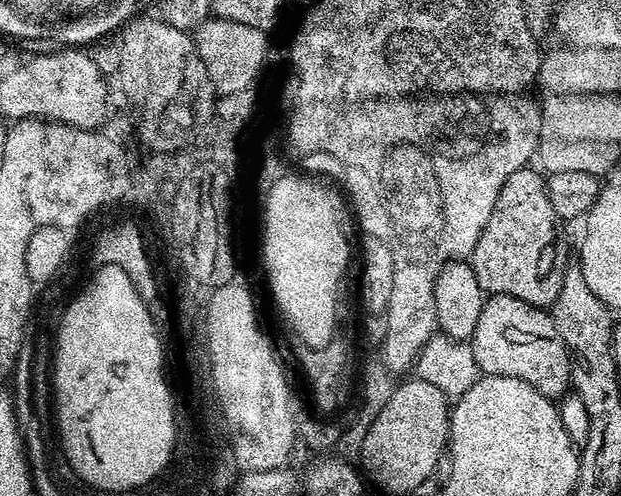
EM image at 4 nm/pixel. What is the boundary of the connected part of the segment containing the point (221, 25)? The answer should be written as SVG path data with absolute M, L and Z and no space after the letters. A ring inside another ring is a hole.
M211 18L198 25L193 33L194 44L219 93L237 97L253 89L266 64L266 36L263 29L244 26L244 22L235 20Z

